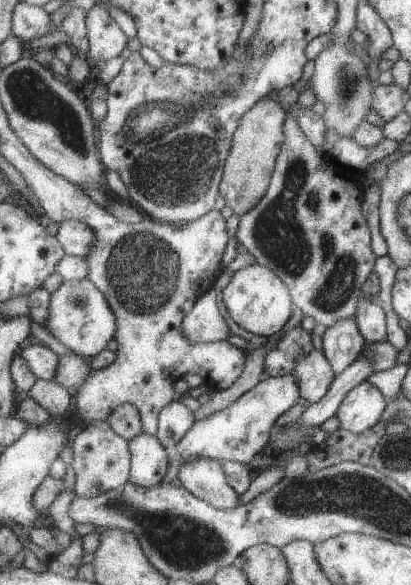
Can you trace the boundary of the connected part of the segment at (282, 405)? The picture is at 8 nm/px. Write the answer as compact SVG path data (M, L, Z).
M292 373L290 375L285 375L282 377L269 377L268 380L264 380L263 382L260 381L257 386L254 386L251 390L248 390L248 392L246 392L243 396L240 396L240 398L238 398L238 401L234 402L234 404L232 404L231 406L228 406L228 408L224 408L222 411L216 412L215 414L208 416L206 419L197 422L194 428L192 428L192 431L184 438L184 440L182 440L182 442L180 442L180 445L175 449L175 451L173 451L169 475L166 476L165 482L162 485L174 482L176 478L180 477L180 474L183 472L183 467L186 464L195 462L198 459L213 459L214 461L220 462L237 461L243 464L248 464L250 460L252 460L252 458L256 456L256 454L259 454L262 451L269 449L269 442L272 432L274 432L274 429L276 429L277 425L280 422L284 421L287 417L290 417L293 413L295 413L298 410L298 400L300 397L300 390L296 378Z

